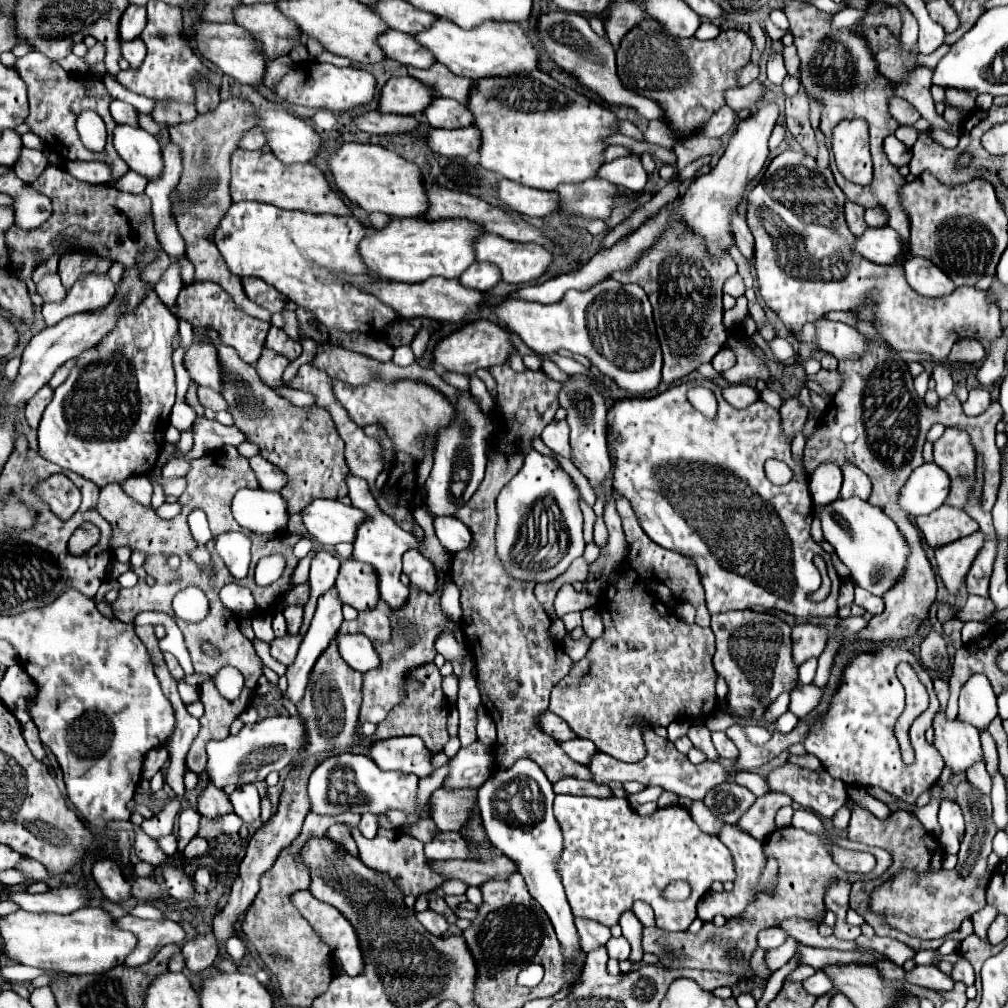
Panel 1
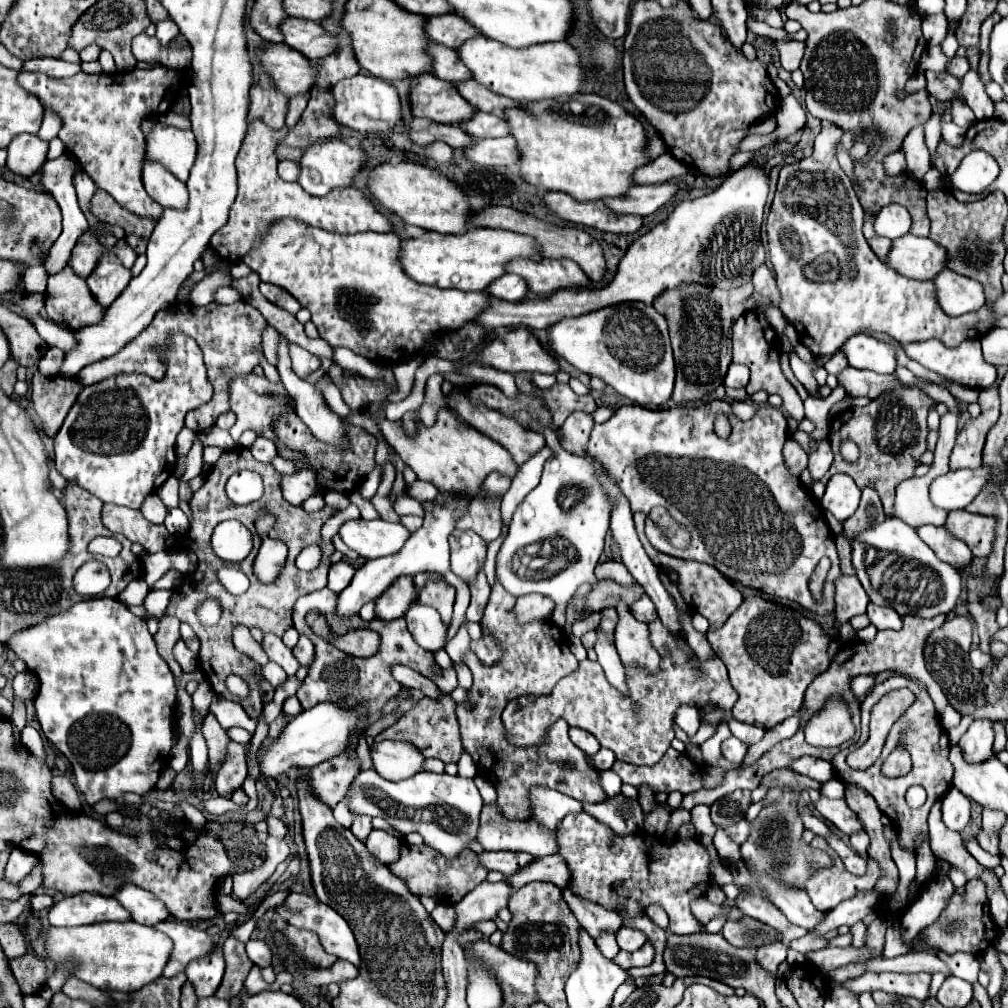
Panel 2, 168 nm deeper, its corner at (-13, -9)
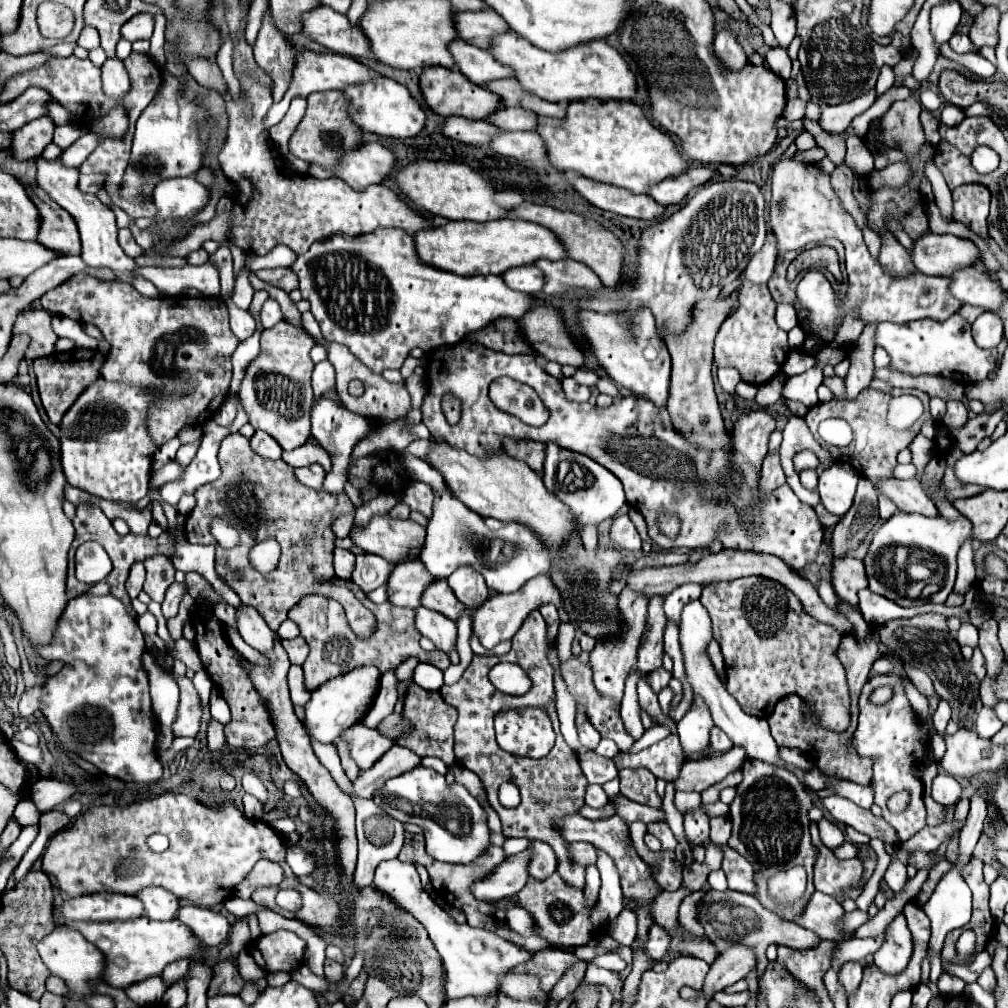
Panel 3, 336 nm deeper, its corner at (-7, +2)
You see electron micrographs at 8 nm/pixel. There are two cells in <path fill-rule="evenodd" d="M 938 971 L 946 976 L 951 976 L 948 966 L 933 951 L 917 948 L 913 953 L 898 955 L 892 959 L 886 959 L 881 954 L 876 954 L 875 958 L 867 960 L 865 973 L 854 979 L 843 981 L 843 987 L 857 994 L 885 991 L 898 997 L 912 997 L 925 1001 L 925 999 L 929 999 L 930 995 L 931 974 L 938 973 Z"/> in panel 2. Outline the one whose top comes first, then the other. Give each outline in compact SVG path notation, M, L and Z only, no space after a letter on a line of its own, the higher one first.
M917 948L913 953L907 953L886 959L881 954L876 954L875 958L867 960L865 972L873 973L919 973L929 974L941 971L946 976L951 976L948 966L942 962L933 951Z
M865 972L854 979L843 981L843 987L857 994L885 991L898 997L912 997L925 1001L929 999L931 974L919 973L873 973Z

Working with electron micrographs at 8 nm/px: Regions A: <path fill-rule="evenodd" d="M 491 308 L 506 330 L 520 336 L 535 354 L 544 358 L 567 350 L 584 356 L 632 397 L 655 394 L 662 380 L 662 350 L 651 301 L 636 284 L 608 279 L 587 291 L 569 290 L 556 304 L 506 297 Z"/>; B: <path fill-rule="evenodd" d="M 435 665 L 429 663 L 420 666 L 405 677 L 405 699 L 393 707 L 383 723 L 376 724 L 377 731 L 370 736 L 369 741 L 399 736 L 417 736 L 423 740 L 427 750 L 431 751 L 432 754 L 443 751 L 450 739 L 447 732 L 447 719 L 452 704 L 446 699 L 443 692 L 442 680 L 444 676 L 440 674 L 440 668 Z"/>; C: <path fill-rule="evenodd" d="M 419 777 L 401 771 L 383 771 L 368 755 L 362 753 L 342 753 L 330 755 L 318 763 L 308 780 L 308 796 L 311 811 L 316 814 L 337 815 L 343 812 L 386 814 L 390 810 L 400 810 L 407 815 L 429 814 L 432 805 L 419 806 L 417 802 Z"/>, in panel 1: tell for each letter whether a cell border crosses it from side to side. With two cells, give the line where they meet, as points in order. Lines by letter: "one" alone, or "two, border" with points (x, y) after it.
A: one
B: one
C: one

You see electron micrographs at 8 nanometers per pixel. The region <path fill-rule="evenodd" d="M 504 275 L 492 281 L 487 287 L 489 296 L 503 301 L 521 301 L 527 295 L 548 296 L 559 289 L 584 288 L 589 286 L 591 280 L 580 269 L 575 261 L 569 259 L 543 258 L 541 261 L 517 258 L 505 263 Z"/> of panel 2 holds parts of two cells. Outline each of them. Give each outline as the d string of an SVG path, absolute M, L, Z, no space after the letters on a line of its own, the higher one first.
M517 258L505 263L505 272L520 275L530 295L548 296L559 289L584 288L591 280L575 261L543 258L541 261Z
M504 272L499 279L492 281L487 287L489 296L503 301L521 301L530 295L526 281L520 275Z

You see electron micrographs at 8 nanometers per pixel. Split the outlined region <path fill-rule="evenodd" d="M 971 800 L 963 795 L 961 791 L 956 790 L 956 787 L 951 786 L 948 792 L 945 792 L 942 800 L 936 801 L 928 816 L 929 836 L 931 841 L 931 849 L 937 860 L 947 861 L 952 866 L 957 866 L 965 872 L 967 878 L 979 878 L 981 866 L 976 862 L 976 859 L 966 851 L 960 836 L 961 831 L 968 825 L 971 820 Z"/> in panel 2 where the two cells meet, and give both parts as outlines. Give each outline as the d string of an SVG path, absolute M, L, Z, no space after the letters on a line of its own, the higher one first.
M951 786L941 800L941 818L948 829L961 833L971 820L971 800Z
M941 800L936 801L928 816L931 849L937 860L947 861L965 872L967 878L979 878L981 866L976 859L966 851L960 833L951 831L941 818Z

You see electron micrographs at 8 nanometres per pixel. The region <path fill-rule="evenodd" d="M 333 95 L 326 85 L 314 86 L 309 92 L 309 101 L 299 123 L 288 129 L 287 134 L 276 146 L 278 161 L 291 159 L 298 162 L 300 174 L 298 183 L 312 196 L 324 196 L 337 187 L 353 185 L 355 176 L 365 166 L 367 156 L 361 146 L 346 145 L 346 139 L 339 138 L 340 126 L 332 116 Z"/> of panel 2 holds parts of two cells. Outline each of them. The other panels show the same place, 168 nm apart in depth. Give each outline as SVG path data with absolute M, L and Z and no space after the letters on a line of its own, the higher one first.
M326 85L314 86L309 92L309 101L299 123L288 129L276 146L278 161L291 159L297 162L311 143L326 138L337 138L340 126L332 116L333 95Z
M326 138L319 142L311 143L298 160L300 174L298 183L304 191L312 196L324 196L337 187L349 187L353 185L355 176L365 166L367 156L361 146L346 145L344 138Z

